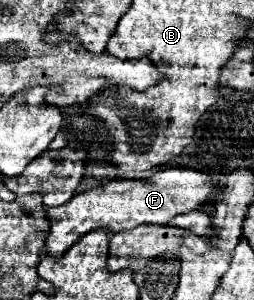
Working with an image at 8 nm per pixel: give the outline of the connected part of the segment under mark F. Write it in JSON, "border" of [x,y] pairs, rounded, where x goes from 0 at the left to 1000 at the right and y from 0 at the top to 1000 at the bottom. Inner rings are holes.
{"border":[[[630,563],[575,597],[465,597],[402,623],[291,650],[268,677],[181,697],[197,763],[181,783],[181,843],[205,857],[252,850],[323,783],[417,763],[465,777],[488,763],[528,763],[543,750],[646,750],[709,710],[748,710],[780,697],[835,637],[827,577],[764,563]]]}

